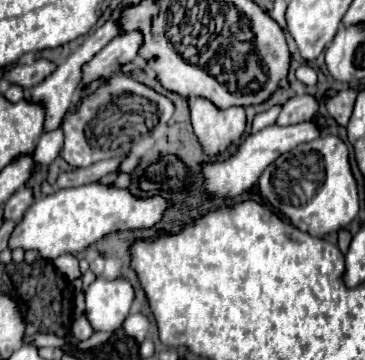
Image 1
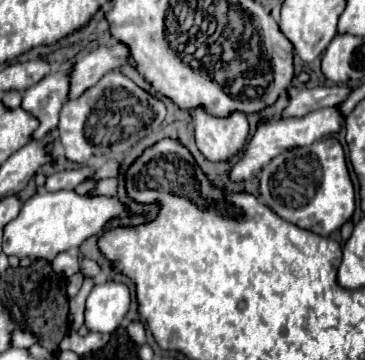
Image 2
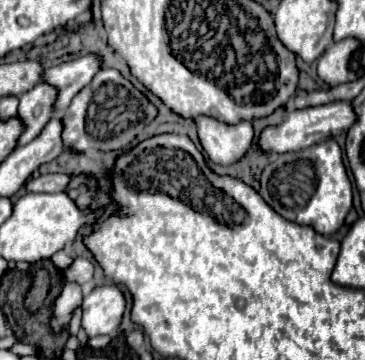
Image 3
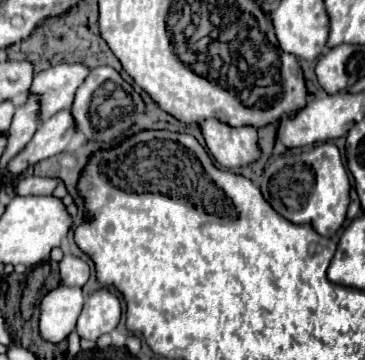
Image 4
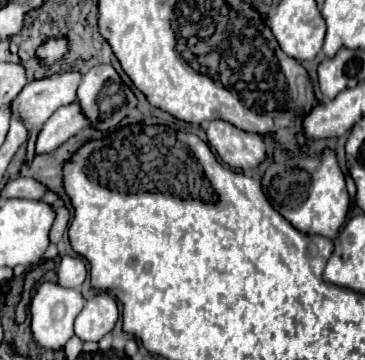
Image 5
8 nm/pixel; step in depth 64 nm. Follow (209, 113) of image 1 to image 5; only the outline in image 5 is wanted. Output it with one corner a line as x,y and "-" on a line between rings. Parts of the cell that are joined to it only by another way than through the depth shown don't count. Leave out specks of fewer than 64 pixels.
212,120
206,126
208,146
230,168
250,170
264,160
264,142
260,134
244,132
224,120

